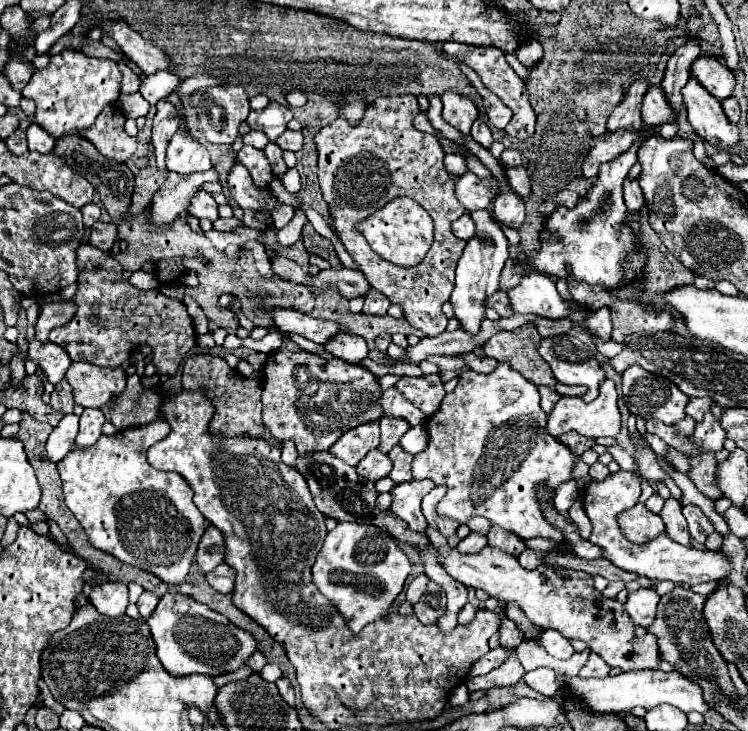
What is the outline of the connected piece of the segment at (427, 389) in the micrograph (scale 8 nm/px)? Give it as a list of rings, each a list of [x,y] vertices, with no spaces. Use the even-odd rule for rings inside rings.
[[[430,374],[422,378],[400,378],[396,388],[406,396],[408,402],[412,402],[416,408],[424,412],[426,418],[438,412],[440,402],[444,398],[444,384],[440,380],[440,374]]]

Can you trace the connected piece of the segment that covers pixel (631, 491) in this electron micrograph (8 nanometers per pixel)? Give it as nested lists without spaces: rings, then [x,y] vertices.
[[[620,470],[616,474],[610,474],[606,480],[592,480],[586,484],[582,492],[582,502],[584,502],[584,512],[592,522],[592,534],[590,542],[602,548],[602,556],[610,560],[616,568],[634,572],[638,576],[646,576],[652,584],[658,584],[662,580],[670,582],[684,582],[684,584],[700,584],[700,582],[710,582],[710,580],[720,580],[728,576],[732,570],[730,560],[722,552],[708,552],[708,550],[696,550],[690,546],[682,546],[674,540],[668,538],[668,534],[662,534],[662,538],[654,538],[654,542],[646,542],[642,546],[632,544],[624,538],[620,532],[620,526],[616,522],[618,514],[628,510],[639,502],[642,488],[640,488],[640,478],[634,472]]]

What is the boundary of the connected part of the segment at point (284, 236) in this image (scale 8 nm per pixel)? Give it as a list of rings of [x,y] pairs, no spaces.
[[[296,210],[296,212],[294,212],[294,218],[292,218],[282,230],[276,232],[278,244],[280,244],[280,246],[290,246],[290,244],[298,242],[298,238],[300,238],[302,228],[304,228],[306,222],[308,222],[308,220],[306,220],[304,212],[302,212],[302,210]]]

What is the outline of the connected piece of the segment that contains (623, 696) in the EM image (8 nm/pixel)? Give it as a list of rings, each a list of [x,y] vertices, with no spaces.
[[[636,670],[636,672],[622,672],[618,676],[608,678],[572,678],[568,682],[568,690],[588,706],[592,706],[594,714],[604,712],[630,712],[634,706],[642,706],[646,710],[658,704],[672,704],[682,712],[712,712],[702,698],[702,690],[696,682],[690,682],[678,674],[678,670],[662,672],[662,670]]]

